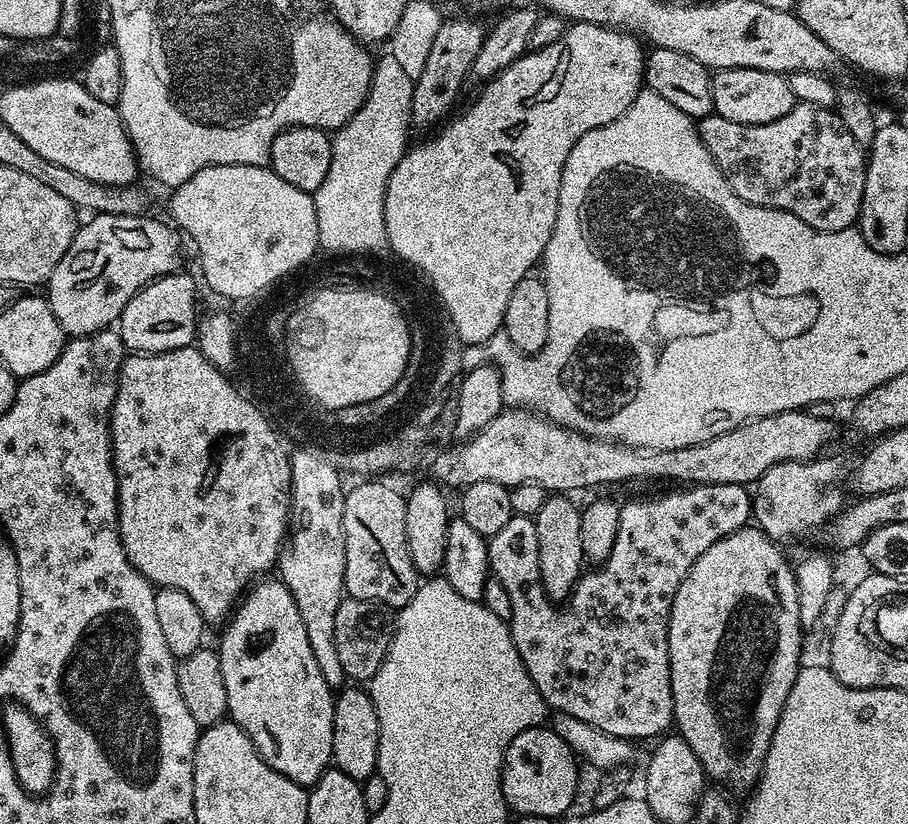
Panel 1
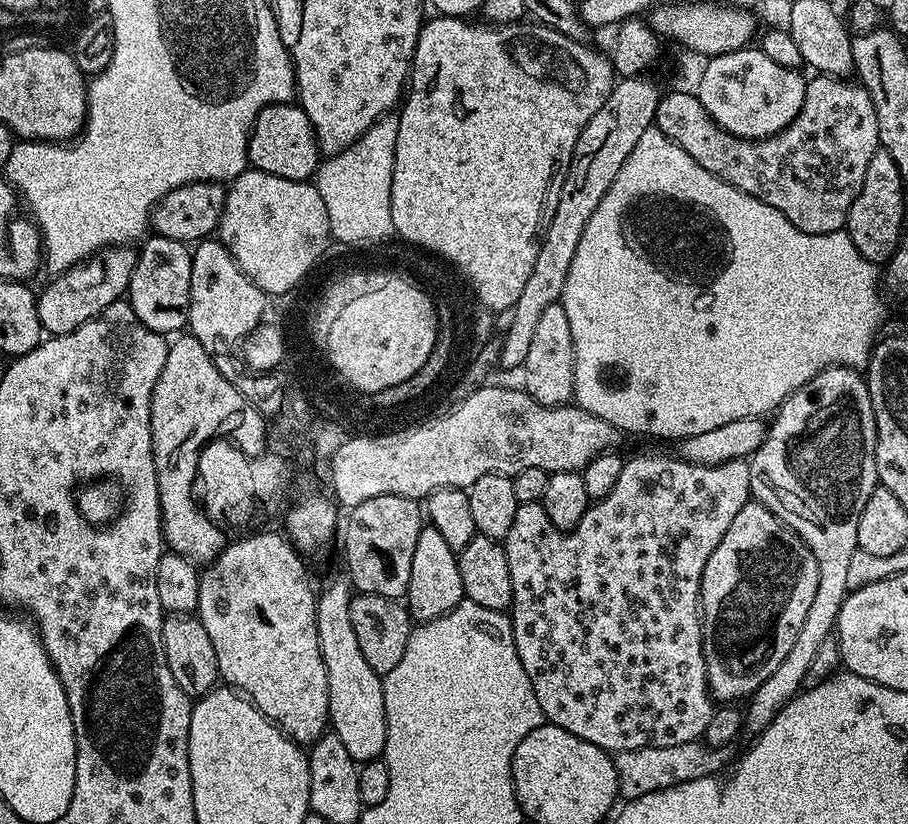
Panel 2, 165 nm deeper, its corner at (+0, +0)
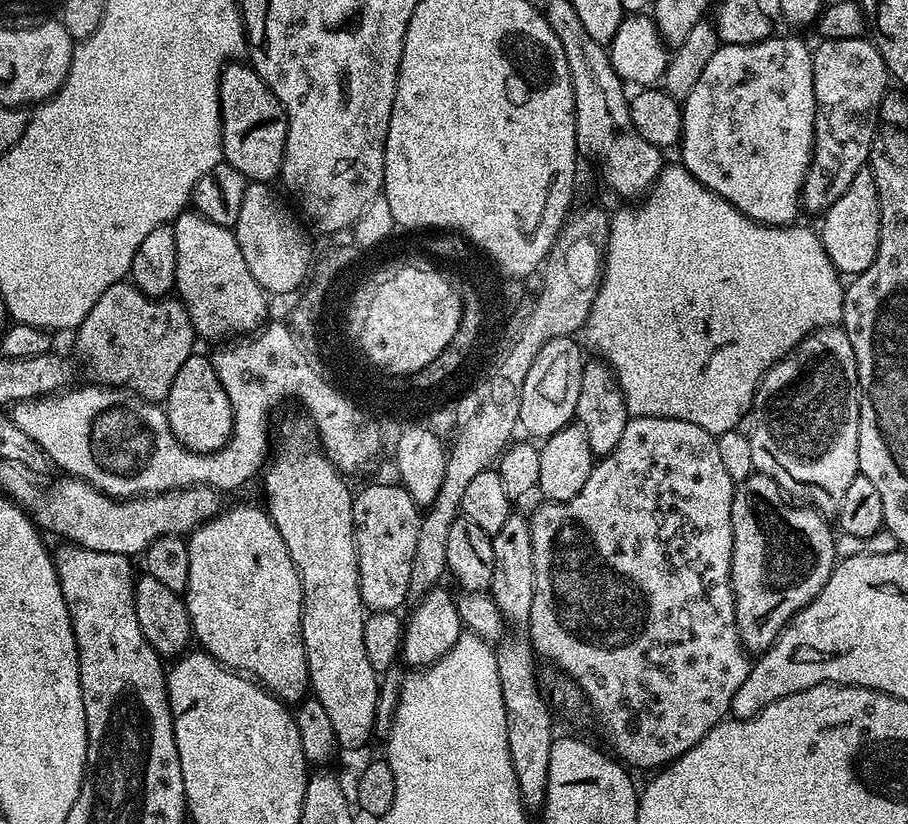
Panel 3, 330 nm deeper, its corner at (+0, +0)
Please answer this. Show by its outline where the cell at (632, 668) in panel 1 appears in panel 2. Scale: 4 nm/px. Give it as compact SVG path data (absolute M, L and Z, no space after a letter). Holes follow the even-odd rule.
M644 452L633 460L625 459L620 465L620 473L616 485L612 487L612 493L588 507L574 527L565 531L568 532L565 536L559 536L554 529L548 528L552 526L548 515L544 513L543 503L517 503L514 522L510 526L508 537L502 541L512 583L510 619L514 646L537 696L543 719L609 754L699 741L708 729L714 711L714 700L708 691L708 675L704 665L700 575L710 554L716 549L718 542L722 542L726 530L730 530L734 514L738 514L738 510L742 510L742 506L750 502L750 472L744 460L731 460L725 464L691 464L672 456Z

